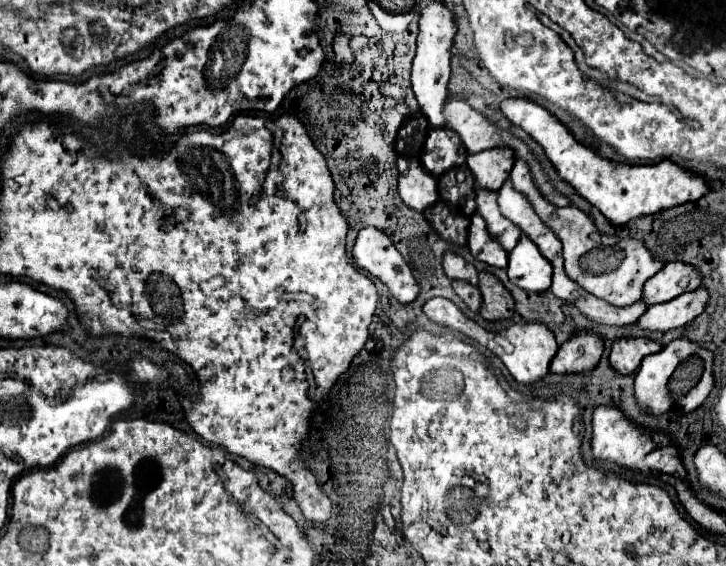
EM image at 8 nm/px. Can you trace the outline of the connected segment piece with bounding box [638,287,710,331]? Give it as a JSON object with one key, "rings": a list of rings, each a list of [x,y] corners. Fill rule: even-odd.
{"rings":[[[698,287],[696,291],[674,297],[672,301],[650,305],[648,311],[638,319],[638,325],[650,331],[670,331],[684,327],[706,309],[708,299],[710,295],[706,287]]]}

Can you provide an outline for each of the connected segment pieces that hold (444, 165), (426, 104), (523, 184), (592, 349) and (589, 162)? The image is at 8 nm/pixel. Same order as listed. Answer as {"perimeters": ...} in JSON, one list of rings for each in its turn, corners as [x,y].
{"perimeters":[[[[432,129],[428,133],[422,151],[422,165],[432,175],[440,175],[452,167],[464,165],[466,157],[468,153],[462,149],[462,141],[452,129]]],[[[434,1],[424,7],[420,15],[420,35],[418,35],[418,51],[412,63],[412,89],[420,103],[422,113],[428,117],[432,127],[446,127],[446,119],[442,113],[446,95],[448,95],[448,77],[450,77],[450,49],[456,37],[456,19],[454,13],[442,3]]],[[[516,161],[514,169],[510,173],[510,179],[514,183],[514,187],[528,197],[528,201],[534,205],[538,217],[554,229],[554,233],[558,235],[558,239],[564,245],[564,267],[566,273],[572,281],[576,281],[580,287],[584,287],[588,293],[618,305],[618,307],[626,307],[636,303],[642,297],[642,287],[644,283],[654,277],[662,267],[662,259],[656,259],[638,239],[632,237],[616,237],[616,235],[604,235],[596,229],[592,217],[588,213],[584,213],[578,207],[556,207],[550,205],[542,193],[538,191],[538,187],[532,181],[530,169],[524,161]]],[[[582,329],[570,341],[562,343],[556,357],[552,359],[550,371],[554,373],[582,373],[598,365],[604,351],[604,339],[594,331]]],[[[526,97],[504,99],[500,107],[514,125],[522,127],[546,149],[546,155],[558,169],[560,177],[566,179],[594,207],[598,207],[614,225],[624,225],[636,217],[696,201],[710,191],[710,185],[702,175],[684,169],[670,159],[664,159],[656,165],[626,165],[596,155],[580,141],[576,141],[576,137],[550,111]]]]}

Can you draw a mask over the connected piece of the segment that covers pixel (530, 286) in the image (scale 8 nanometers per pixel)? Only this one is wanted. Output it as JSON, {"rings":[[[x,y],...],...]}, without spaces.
{"rings":[[[522,235],[518,245],[508,253],[508,277],[520,289],[534,293],[542,293],[552,285],[552,265],[526,235]]]}

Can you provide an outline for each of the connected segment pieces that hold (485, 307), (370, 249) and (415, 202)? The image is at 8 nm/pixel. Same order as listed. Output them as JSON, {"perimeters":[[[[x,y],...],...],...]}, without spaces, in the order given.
{"perimeters":[[[[480,271],[478,279],[480,279],[478,289],[482,293],[480,315],[488,321],[512,317],[514,315],[514,297],[500,283],[500,279],[496,275],[492,275],[490,271]]],[[[372,227],[360,229],[358,239],[354,243],[354,259],[356,259],[358,267],[362,267],[368,273],[372,273],[374,277],[378,277],[400,303],[410,303],[420,293],[420,285],[416,283],[410,267],[406,265],[404,257],[398,253],[398,249],[394,247],[394,243],[390,241],[390,237],[386,233],[378,231],[378,229],[372,229]]],[[[400,157],[400,183],[398,193],[414,211],[424,211],[426,207],[438,201],[438,177],[430,177],[422,165],[418,165],[418,157]]]]}

